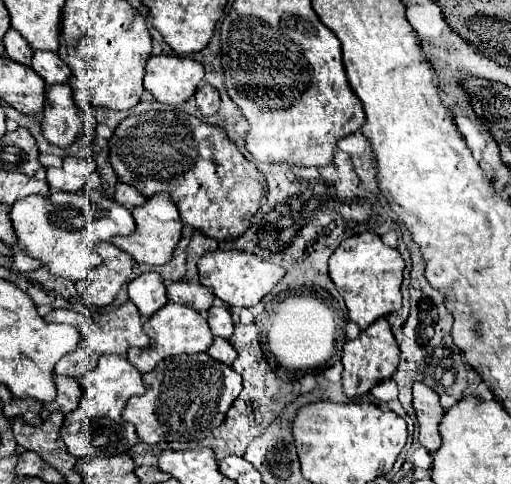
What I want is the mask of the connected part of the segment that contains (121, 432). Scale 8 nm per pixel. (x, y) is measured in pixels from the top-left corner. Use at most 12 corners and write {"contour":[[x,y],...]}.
{"contour":[[101,356],[81,380],[61,438],[77,458],[139,442],[121,412],[143,394],[139,370]]}

